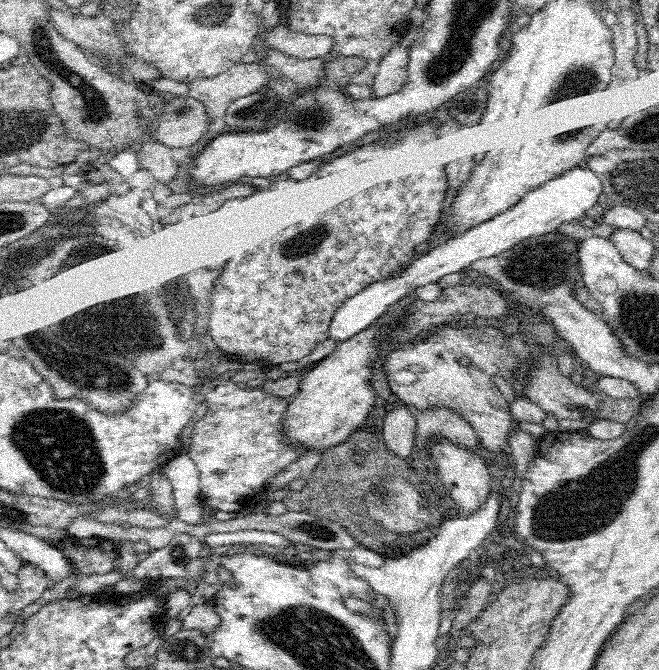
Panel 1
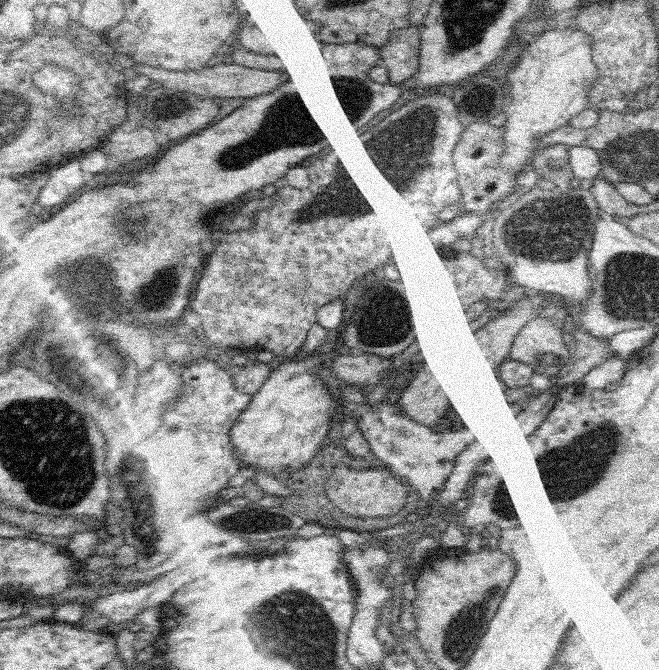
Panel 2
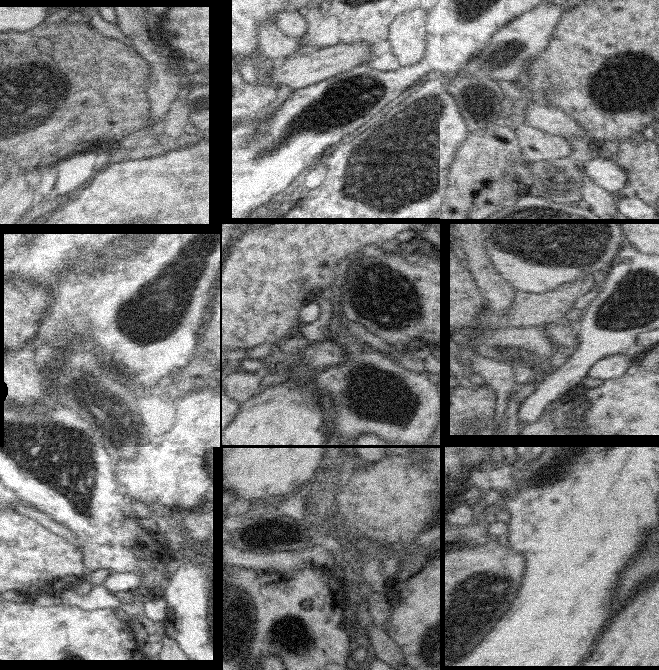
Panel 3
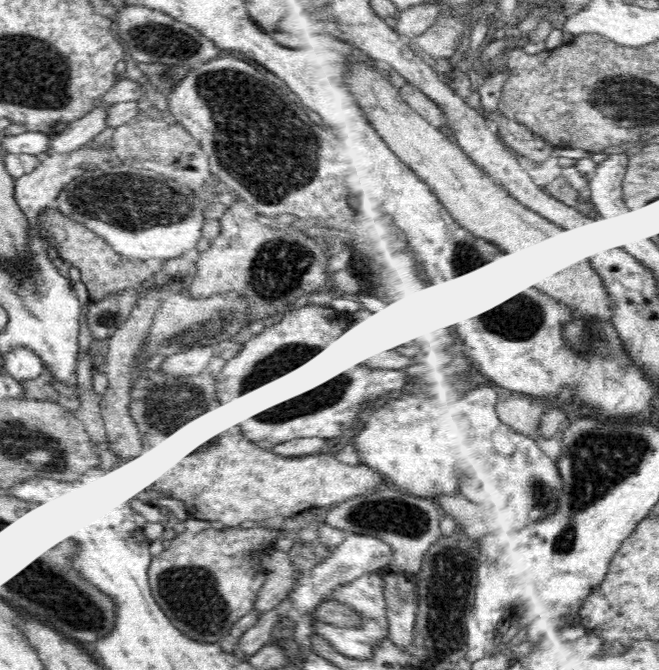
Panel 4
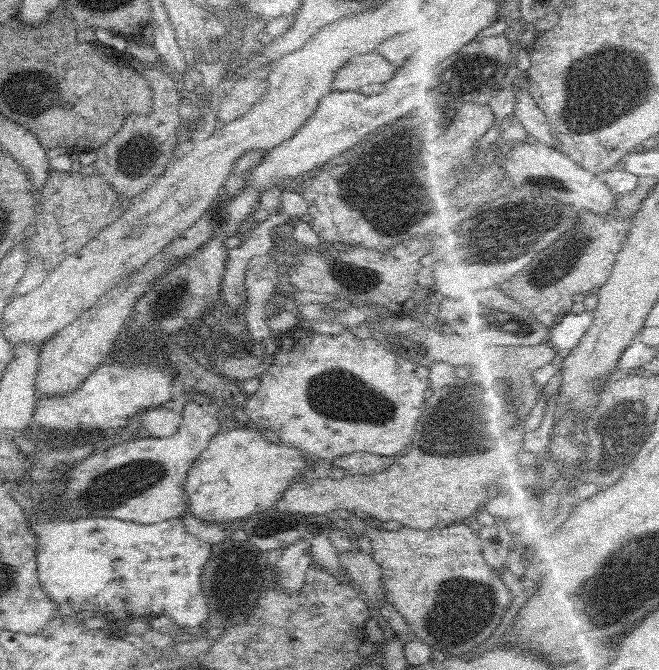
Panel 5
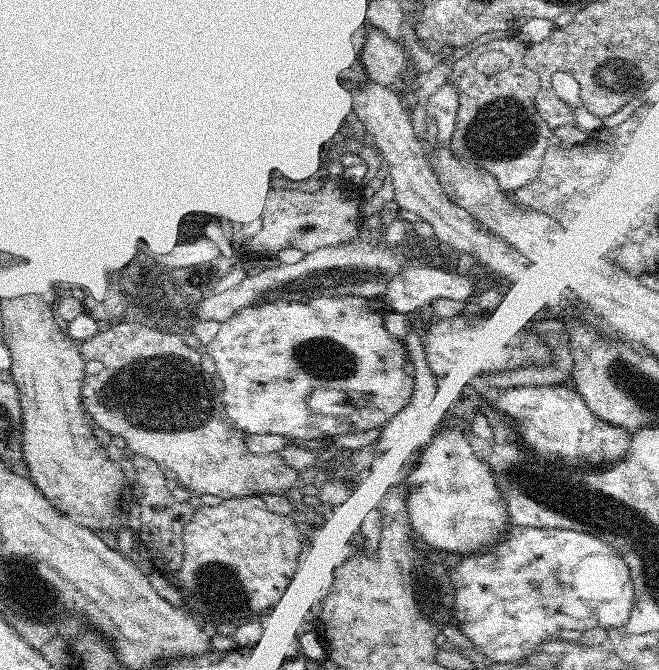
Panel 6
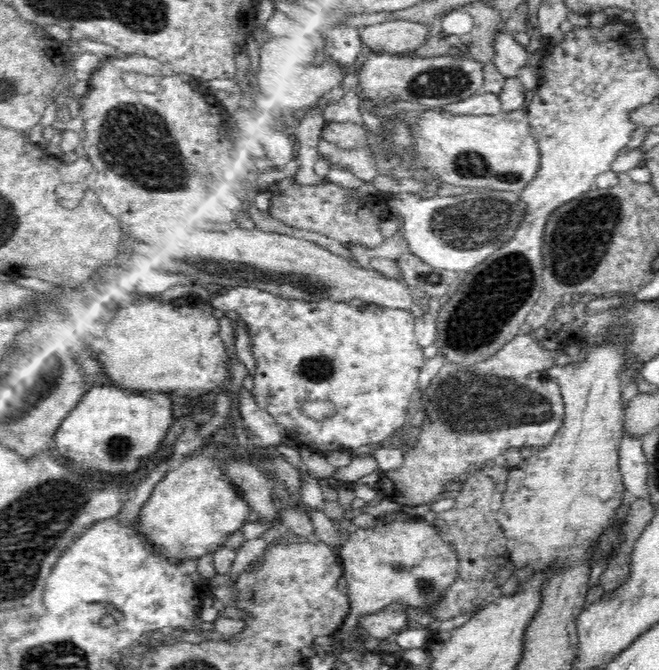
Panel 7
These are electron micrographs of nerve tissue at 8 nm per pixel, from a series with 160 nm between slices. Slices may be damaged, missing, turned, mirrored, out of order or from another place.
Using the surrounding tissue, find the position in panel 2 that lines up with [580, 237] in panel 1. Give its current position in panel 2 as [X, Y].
[579, 212]

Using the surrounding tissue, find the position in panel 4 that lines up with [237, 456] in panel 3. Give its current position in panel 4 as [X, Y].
[429, 431]

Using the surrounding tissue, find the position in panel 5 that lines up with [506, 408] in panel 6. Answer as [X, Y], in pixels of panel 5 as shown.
[164, 413]

